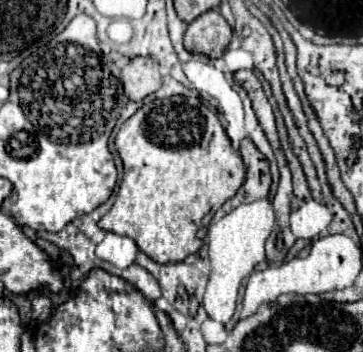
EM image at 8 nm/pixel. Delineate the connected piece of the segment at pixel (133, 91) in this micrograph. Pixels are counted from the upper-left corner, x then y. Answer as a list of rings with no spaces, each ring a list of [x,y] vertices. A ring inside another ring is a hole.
[[[134,57],[122,69],[122,85],[132,101],[142,101],[162,85],[158,63],[152,57]]]

